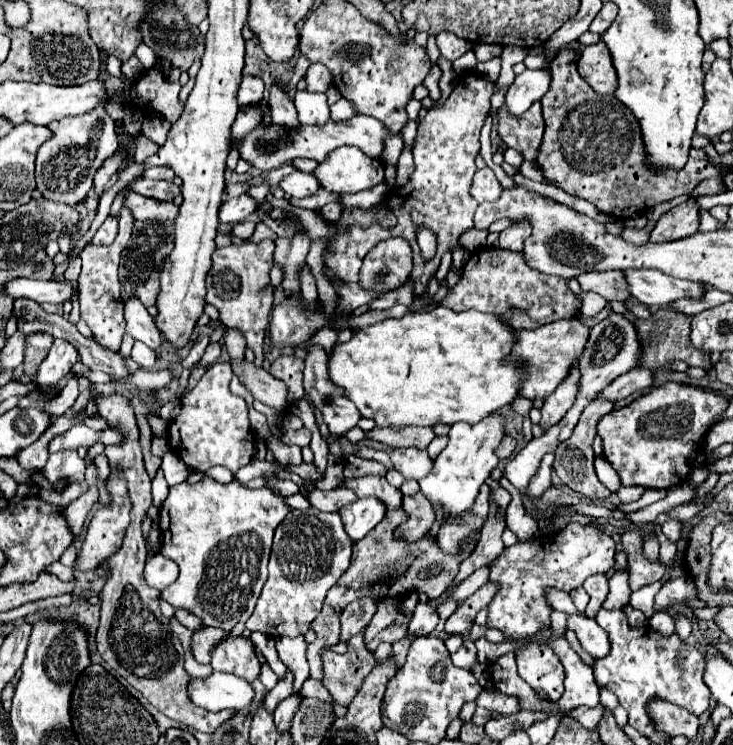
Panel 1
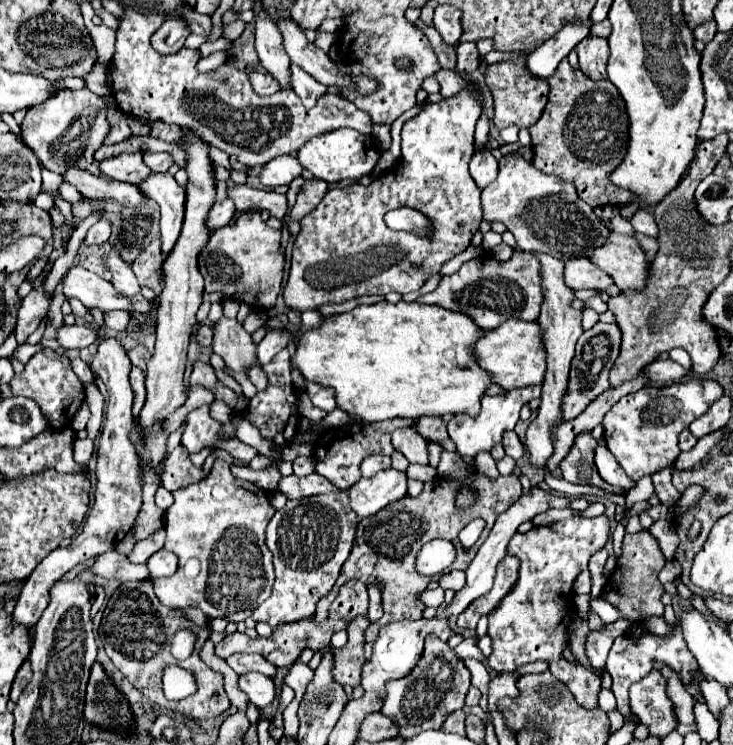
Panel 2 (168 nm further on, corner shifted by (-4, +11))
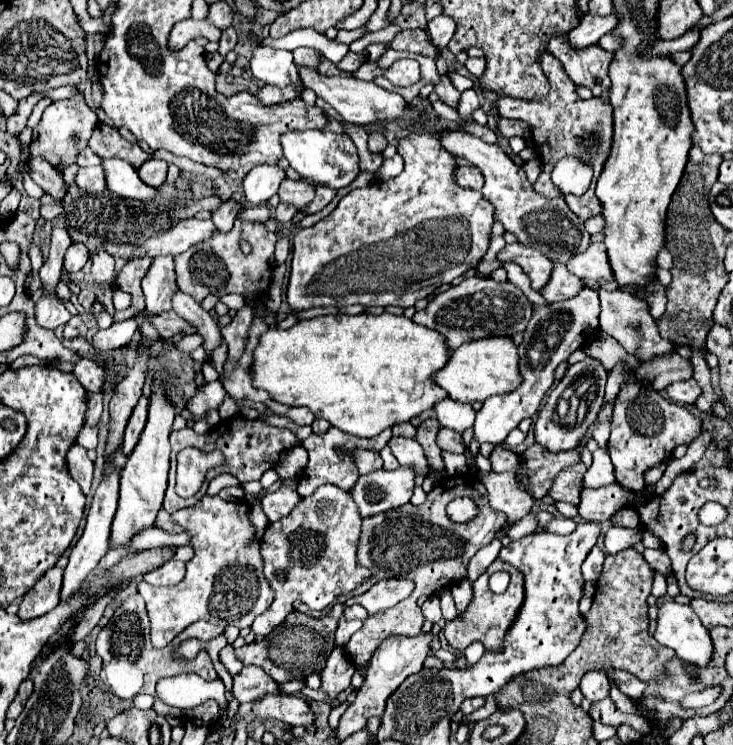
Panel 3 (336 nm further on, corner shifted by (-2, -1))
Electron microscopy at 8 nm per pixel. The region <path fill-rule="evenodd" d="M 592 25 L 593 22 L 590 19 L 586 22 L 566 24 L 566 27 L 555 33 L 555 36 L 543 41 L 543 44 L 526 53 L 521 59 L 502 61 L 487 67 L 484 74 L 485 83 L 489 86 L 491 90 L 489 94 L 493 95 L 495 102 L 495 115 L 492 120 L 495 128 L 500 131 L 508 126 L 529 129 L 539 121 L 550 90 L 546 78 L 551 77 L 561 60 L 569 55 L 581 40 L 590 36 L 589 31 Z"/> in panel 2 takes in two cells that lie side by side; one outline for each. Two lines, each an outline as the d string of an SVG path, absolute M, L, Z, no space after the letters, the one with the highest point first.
M590 19L586 22L566 24L566 27L555 33L555 36L551 36L538 48L526 53L524 67L536 79L546 80L551 77L561 60L569 55L581 40L590 36L592 25Z
M524 57L519 60L509 60L489 65L486 70L485 83L493 95L495 110L493 125L500 131L508 126L518 129L529 129L543 114L548 100L549 84L546 80L536 79L524 67Z

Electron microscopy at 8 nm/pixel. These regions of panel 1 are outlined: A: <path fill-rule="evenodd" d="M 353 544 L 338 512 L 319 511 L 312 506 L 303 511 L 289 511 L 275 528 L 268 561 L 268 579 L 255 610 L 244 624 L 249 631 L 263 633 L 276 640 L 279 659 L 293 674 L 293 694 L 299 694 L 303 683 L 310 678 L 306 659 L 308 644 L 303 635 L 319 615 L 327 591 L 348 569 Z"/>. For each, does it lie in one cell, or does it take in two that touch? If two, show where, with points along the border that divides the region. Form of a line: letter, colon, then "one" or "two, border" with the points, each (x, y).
A: two, border (302, 636), (278, 636), (275, 639)

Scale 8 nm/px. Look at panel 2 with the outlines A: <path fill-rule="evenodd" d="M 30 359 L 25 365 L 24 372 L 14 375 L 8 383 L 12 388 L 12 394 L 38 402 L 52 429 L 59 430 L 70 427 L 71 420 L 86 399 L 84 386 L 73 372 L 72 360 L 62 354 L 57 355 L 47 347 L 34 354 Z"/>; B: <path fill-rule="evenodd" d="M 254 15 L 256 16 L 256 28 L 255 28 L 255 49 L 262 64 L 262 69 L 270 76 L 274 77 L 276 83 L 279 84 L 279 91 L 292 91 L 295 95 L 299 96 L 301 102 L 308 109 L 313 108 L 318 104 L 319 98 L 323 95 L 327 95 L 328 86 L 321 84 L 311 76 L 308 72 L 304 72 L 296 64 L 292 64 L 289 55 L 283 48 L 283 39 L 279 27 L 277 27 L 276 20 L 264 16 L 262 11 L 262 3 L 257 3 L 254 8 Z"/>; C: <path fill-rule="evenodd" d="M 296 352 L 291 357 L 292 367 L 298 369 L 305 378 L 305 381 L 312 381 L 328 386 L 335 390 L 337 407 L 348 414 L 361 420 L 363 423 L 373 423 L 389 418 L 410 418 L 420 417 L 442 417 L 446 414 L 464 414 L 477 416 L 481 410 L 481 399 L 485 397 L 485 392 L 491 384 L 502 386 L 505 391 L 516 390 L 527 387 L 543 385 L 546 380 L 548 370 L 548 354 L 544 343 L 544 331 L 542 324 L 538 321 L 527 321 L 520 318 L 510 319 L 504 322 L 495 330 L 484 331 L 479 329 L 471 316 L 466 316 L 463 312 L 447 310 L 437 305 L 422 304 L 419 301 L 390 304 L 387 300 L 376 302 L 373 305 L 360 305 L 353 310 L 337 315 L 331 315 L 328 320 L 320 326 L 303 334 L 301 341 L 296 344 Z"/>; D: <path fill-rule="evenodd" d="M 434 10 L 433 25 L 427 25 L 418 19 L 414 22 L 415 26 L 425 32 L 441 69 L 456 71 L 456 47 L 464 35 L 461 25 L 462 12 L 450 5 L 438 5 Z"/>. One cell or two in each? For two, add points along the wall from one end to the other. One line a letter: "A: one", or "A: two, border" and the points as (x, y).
A: one
B: two, border (291, 63), (289, 66), (289, 83), (292, 90)
C: two, border (485, 331), (474, 343), (473, 351), (477, 362), (490, 374), (494, 382)
D: two, border (433, 24), (440, 37), (446, 43), (455, 47)

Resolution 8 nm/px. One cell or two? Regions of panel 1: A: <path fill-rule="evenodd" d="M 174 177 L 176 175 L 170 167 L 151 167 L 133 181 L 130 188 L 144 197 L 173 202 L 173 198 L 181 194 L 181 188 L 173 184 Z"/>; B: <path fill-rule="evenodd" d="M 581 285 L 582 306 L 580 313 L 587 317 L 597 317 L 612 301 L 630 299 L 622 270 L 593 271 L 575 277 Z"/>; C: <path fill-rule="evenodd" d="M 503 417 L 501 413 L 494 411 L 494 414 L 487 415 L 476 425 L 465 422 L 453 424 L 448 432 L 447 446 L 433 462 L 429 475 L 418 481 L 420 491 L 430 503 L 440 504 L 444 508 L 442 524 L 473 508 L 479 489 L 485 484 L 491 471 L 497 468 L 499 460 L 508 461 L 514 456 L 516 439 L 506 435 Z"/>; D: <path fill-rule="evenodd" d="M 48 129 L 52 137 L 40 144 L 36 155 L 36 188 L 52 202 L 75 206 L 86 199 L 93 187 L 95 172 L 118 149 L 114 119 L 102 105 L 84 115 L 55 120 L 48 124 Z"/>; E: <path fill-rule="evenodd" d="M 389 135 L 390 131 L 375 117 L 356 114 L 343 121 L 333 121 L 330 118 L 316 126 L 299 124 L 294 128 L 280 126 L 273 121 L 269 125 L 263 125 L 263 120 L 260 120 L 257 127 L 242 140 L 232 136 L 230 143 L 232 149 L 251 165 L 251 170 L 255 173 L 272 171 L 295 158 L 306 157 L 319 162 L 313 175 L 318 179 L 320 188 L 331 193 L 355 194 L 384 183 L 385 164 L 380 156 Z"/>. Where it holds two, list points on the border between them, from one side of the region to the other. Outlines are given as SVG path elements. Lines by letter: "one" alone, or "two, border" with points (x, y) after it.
A: two, border (142, 176), (151, 179), (170, 180), (172, 182)
B: two, border (583, 292), (596, 292), (608, 304)
C: two, border (505, 433), (495, 450), (496, 456), (499, 459)
D: one
E: two, border (379, 158), (369, 156), (356, 146), (343, 145), (333, 149), (319, 162)

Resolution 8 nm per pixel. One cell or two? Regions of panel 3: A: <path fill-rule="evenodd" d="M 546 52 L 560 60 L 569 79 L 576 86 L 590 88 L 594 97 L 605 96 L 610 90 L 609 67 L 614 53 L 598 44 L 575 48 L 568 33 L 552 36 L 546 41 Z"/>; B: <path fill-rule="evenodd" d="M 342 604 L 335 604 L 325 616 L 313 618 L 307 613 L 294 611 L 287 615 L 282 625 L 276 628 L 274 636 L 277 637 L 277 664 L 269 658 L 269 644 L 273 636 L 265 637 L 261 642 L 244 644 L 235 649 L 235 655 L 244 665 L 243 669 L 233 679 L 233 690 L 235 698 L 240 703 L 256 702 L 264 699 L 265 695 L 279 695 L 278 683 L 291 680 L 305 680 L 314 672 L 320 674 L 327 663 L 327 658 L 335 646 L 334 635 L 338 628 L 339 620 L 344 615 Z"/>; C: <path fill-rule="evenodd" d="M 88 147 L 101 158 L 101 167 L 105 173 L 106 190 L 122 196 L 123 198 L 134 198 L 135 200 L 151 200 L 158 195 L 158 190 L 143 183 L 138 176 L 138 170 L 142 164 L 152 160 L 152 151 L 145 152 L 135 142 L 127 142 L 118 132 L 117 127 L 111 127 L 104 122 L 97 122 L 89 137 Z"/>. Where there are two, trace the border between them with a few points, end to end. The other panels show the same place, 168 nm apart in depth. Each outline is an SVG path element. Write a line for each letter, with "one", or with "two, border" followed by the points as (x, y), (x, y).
A: one
B: two, border (244, 666), (256, 665), (278, 682)
C: two, border (101, 158), (105, 156), (119, 157), (137, 171)

